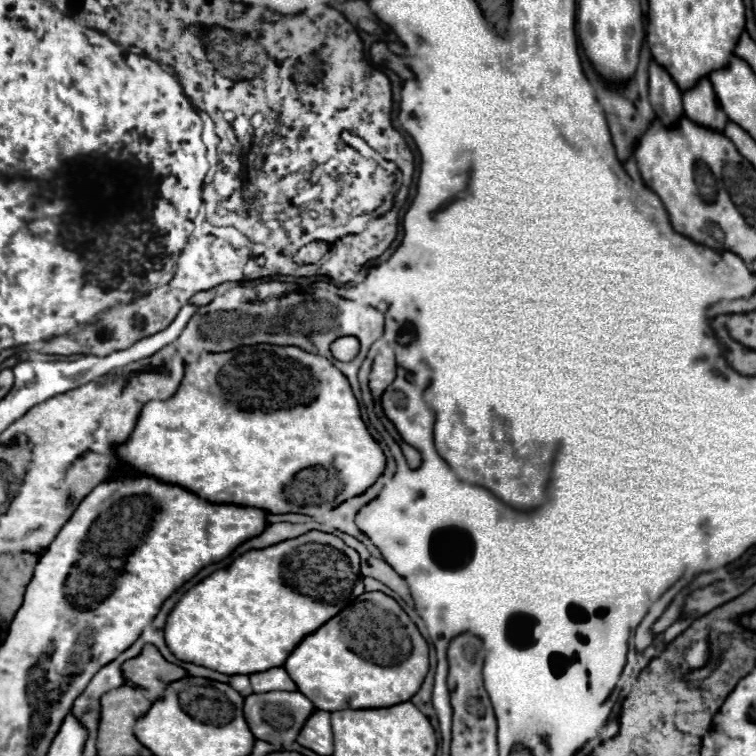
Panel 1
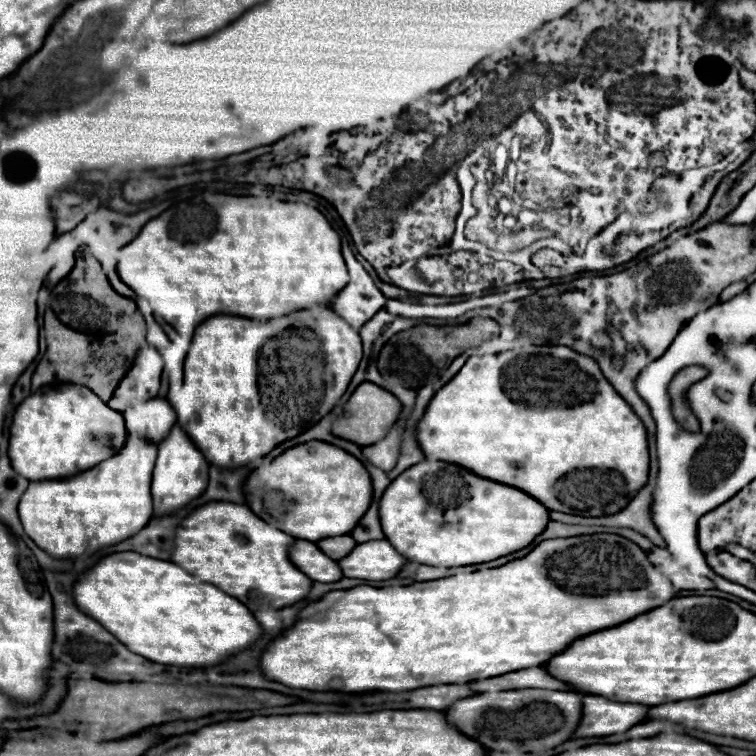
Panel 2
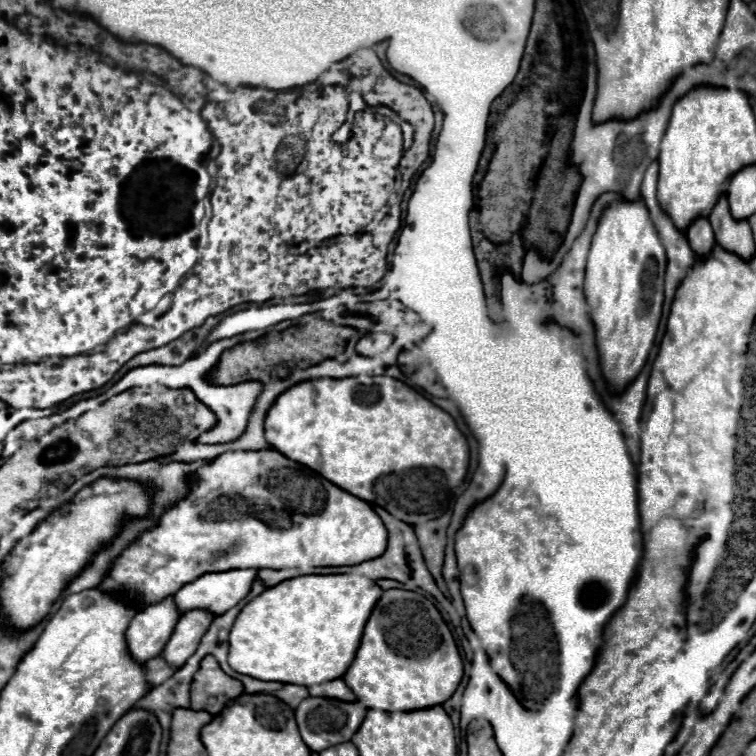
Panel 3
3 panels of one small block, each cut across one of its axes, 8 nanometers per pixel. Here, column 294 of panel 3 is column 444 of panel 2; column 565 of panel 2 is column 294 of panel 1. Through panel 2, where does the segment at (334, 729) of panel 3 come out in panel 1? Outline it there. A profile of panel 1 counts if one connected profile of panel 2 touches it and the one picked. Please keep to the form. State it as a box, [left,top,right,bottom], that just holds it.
[244,692,314,746]

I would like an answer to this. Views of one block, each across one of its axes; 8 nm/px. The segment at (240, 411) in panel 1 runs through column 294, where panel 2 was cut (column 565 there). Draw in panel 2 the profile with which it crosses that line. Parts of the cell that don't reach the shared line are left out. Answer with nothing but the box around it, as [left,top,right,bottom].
[416,346,650,518]

